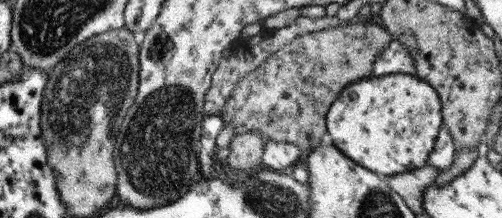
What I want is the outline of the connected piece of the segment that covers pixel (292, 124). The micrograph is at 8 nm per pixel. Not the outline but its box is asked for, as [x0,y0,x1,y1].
[219,19,392,153]

